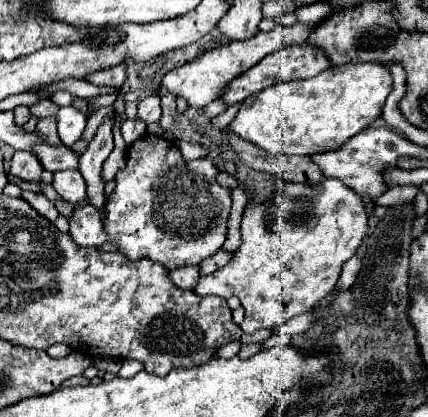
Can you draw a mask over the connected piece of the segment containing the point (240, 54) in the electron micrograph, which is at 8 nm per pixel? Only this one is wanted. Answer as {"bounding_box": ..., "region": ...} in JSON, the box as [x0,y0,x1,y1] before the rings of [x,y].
{"bounding_box":[160,24,312,108],"region":[[[292,24],[292,26],[276,26],[272,32],[258,32],[254,38],[244,40],[244,42],[228,42],[220,48],[214,50],[206,50],[202,56],[196,56],[194,60],[170,70],[164,74],[160,88],[168,90],[174,96],[182,96],[188,100],[188,104],[192,108],[202,108],[206,104],[210,104],[212,100],[218,98],[222,84],[228,84],[232,78],[236,78],[238,74],[242,74],[244,70],[248,70],[250,66],[258,64],[264,56],[284,48],[284,46],[292,46],[292,44],[302,44],[306,42],[308,34],[310,34],[312,26],[308,24]]]}

